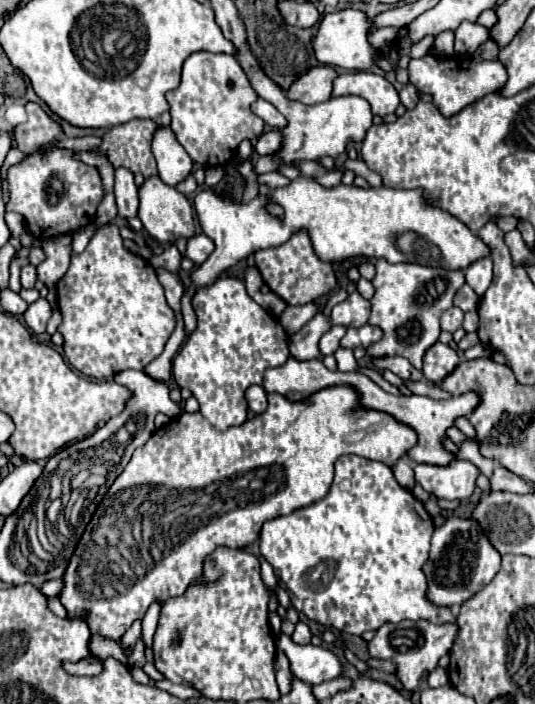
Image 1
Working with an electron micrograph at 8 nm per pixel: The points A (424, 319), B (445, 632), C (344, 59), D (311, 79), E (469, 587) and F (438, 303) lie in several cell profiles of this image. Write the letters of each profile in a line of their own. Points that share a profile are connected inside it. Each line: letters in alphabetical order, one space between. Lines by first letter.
A F
B
C
D
E

